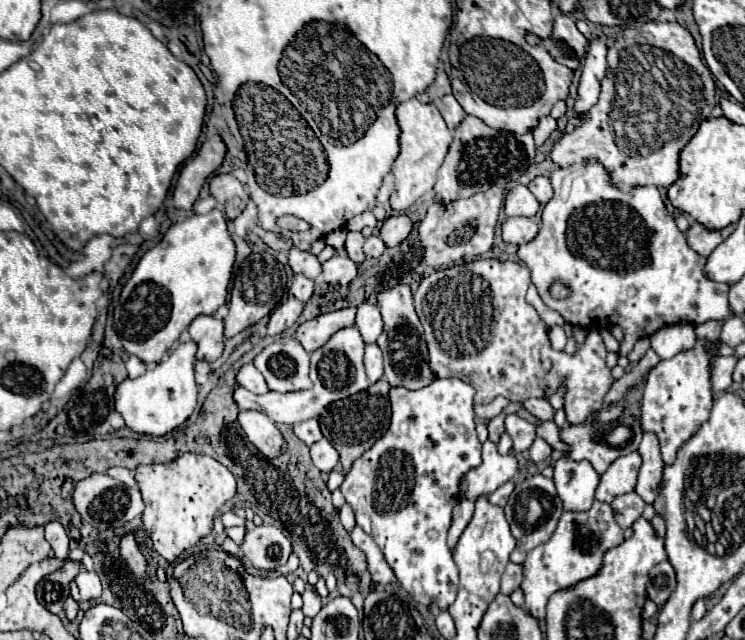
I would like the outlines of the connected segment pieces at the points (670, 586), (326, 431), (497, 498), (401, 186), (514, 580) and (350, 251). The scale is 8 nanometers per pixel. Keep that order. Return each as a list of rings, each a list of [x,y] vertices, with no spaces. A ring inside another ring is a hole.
[[[663,561],[651,569],[651,577],[649,577],[649,585],[647,585],[647,597],[651,601],[655,601],[657,605],[663,605],[671,597],[675,585],[677,585],[677,579],[675,579],[673,565],[669,561]]]
[[[381,379],[363,393],[335,401],[319,415],[321,433],[339,451],[339,461],[341,461],[341,467],[345,473],[351,469],[351,463],[357,457],[361,457],[379,437],[385,435],[385,431],[389,427],[389,419],[391,419],[387,391],[389,391],[389,383],[385,379]],[[357,415],[359,415],[359,423],[357,423]]]
[[[507,481],[507,483],[505,483],[505,485],[501,485],[495,493],[491,493],[491,495],[489,495],[489,501],[491,501],[493,505],[503,507],[503,505],[505,505],[505,501],[509,499],[509,493],[513,493],[513,489],[515,489],[515,483],[513,483],[513,481]]]
[[[411,97],[409,101],[403,101],[401,105],[397,105],[395,117],[401,129],[401,137],[399,137],[401,149],[391,169],[395,175],[395,191],[391,195],[391,207],[395,211],[405,211],[429,189],[433,189],[437,171],[451,145],[451,131],[447,129],[445,119],[441,117],[435,103],[423,103],[417,97]]]
[[[509,563],[507,569],[505,569],[505,573],[503,573],[501,593],[511,595],[515,589],[519,589],[519,585],[521,585],[521,577],[523,577],[523,573],[521,573],[521,565],[517,565],[517,563]]]
[[[349,233],[349,235],[347,235],[347,241],[345,241],[347,255],[349,255],[353,261],[357,261],[357,263],[361,263],[361,261],[367,259],[365,253],[363,253],[363,243],[365,243],[365,237],[363,237],[361,233]]]

